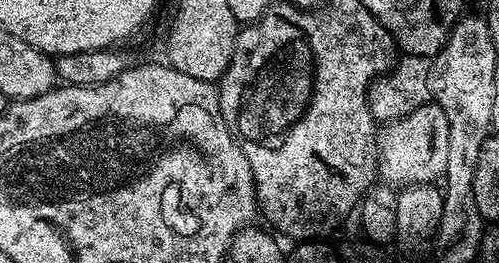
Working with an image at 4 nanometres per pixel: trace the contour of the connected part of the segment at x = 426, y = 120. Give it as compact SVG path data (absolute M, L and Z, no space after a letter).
M427 103L416 107L416 111L404 115L400 120L389 122L378 139L378 164L383 178L386 176L390 181L399 181L398 185L402 187L418 182L437 182L448 167L448 115L444 115L438 105Z

